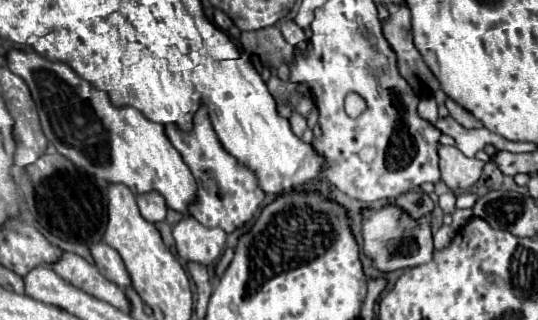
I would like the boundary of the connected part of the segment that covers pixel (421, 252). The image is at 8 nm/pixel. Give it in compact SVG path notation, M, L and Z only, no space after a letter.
M386 203L380 209L360 209L362 215L362 235L364 235L364 255L372 261L372 267L386 275L398 269L412 269L432 261L434 257L434 235L430 215L414 219L406 209L394 203Z

